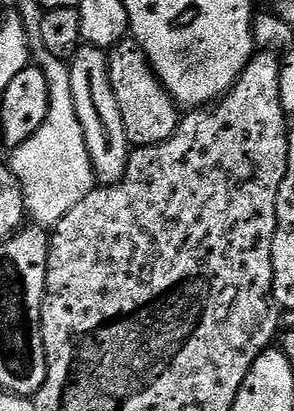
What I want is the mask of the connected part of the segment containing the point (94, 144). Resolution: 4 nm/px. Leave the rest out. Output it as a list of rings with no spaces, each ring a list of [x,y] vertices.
[[[83,44],[69,60],[71,75],[69,88],[73,92],[73,108],[77,112],[77,120],[81,120],[81,132],[85,132],[85,148],[89,148],[89,160],[95,173],[96,183],[100,186],[112,186],[122,180],[127,167],[129,143],[125,132],[125,120],[121,120],[121,108],[117,108],[117,96],[113,92],[113,84],[109,76],[109,54],[106,49]]]

